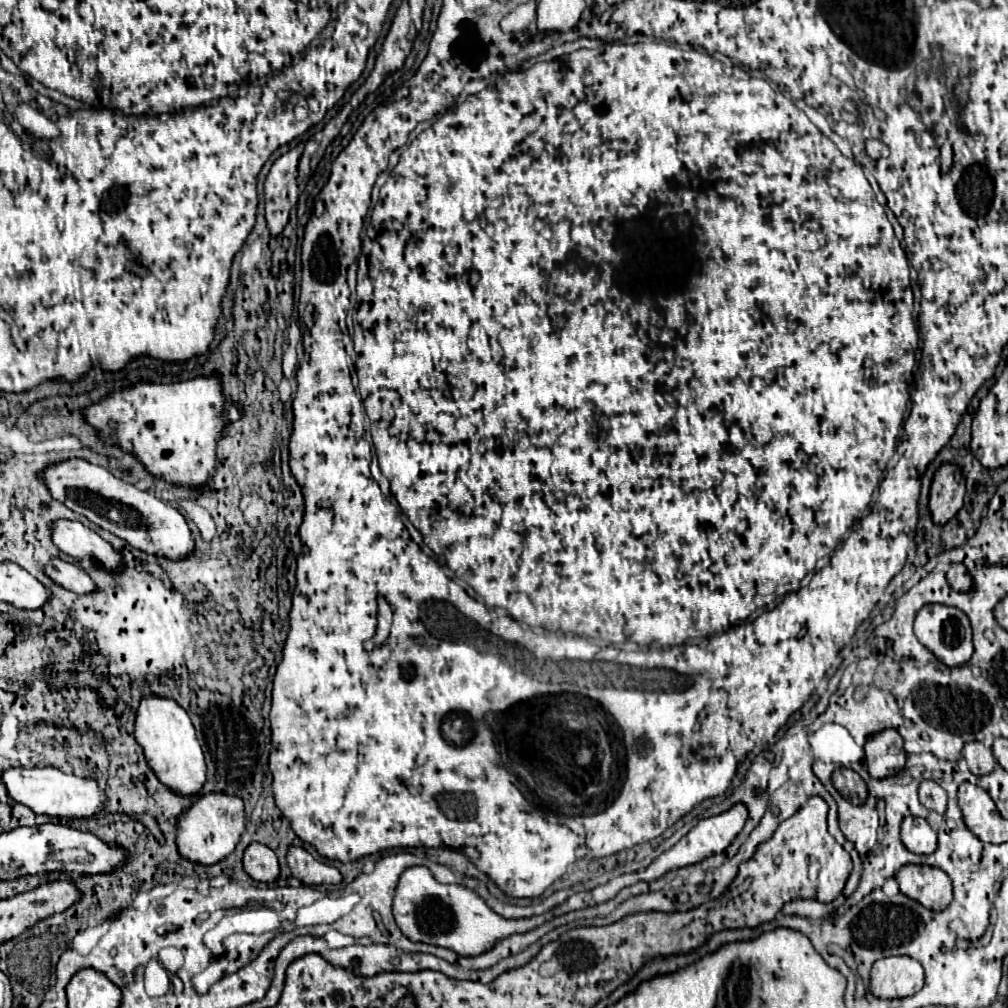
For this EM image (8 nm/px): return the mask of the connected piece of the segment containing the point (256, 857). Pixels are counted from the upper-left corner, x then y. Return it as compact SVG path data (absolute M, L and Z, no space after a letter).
M265 845L262 854L256 854L256 846L248 846L244 852L244 870L258 882L274 882L280 867L276 854Z

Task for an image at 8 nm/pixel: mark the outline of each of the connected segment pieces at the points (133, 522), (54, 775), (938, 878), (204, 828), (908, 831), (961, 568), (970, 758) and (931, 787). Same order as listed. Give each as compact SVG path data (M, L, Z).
M72 458L46 468L46 484L56 500L66 504L70 510L86 516L96 526L116 534L126 540L130 546L154 554L160 558L186 558L194 552L192 530L182 516L182 512L156 496L138 490L134 484L128 484L116 478L102 466L90 464L80 458Z
M10 768L2 774L2 782L16 802L28 806L36 814L52 818L90 818L100 812L106 802L96 780L66 774L60 768Z
M908 864L898 870L896 880L902 894L932 912L940 912L952 902L952 882L940 868Z
M206 794L200 796L192 808L188 808L180 818L178 818L178 850L184 858L190 862L200 862L200 864L216 864L222 858L226 858L238 844L240 834L244 832L244 802L238 796L224 796L224 794Z
M908 816L902 822L902 844L914 854L932 854L936 850L936 832L926 818Z
M952 564L950 570L946 572L946 580L948 580L950 588L954 588L956 592L970 592L972 590L972 576L968 574L964 564Z
M968 742L962 748L962 758L966 760L968 768L976 776L990 774L996 768L996 758L990 748L986 748L982 742Z
M924 780L920 784L920 802L928 810L934 810L938 814L944 814L944 810L946 810L946 792L934 780Z

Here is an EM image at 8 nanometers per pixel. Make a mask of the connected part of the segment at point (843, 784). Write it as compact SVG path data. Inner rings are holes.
M850 768L834 770L832 782L834 782L834 788L842 794L842 798L846 798L850 804L860 806L866 802L866 798L868 798L866 782L854 770L850 770Z

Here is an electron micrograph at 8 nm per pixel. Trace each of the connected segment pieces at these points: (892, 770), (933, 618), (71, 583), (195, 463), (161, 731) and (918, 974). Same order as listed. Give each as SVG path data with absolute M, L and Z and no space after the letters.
M882 730L866 744L866 766L872 778L888 778L898 774L906 764L904 740L896 730Z
M926 604L914 620L914 634L920 640L922 646L926 646L940 662L944 662L948 668L960 668L972 658L972 628L968 622L968 616L952 606L944 604Z
M52 558L46 564L46 574L54 582L58 582L60 586L64 586L66 590L76 592L76 594L92 594L96 590L96 584L88 576L86 570L74 566L74 564L66 562L66 560L60 560L60 558Z
M206 376L168 386L138 384L130 390L112 392L106 400L86 408L84 414L98 430L114 420L120 446L126 452L134 452L150 474L178 486L200 488L208 482L208 476L214 474L216 440L220 438L220 430L224 430L228 422L238 420L242 408L222 396L218 376Z
M148 694L140 700L134 720L134 738L142 746L148 768L156 774L164 786L176 790L180 796L194 796L204 788L206 762L202 746L196 738L194 724L188 712L172 698Z
M908 956L882 958L872 966L870 992L876 998L906 998L924 986L922 966Z

